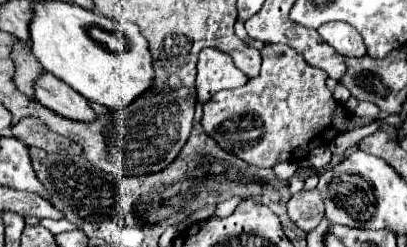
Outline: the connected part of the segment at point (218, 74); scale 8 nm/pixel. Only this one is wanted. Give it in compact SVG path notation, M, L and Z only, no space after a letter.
M204 49L198 57L198 77L196 91L198 101L206 103L222 89L236 89L248 81L232 61L232 57L220 49Z

